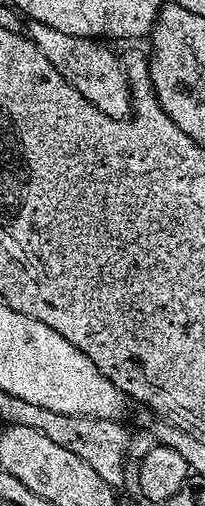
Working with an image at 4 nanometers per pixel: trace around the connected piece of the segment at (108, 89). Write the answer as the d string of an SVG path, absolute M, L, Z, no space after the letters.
M31 22L26 27L25 34L43 53L45 60L49 60L49 64L53 64L53 68L57 68L64 80L77 88L77 92L81 92L81 96L85 96L89 104L111 118L125 118L132 113L133 95L129 70L121 58L119 63L118 56L107 47L110 45L93 38L69 36L69 32L57 32L57 28L49 28L49 24L40 22Z

